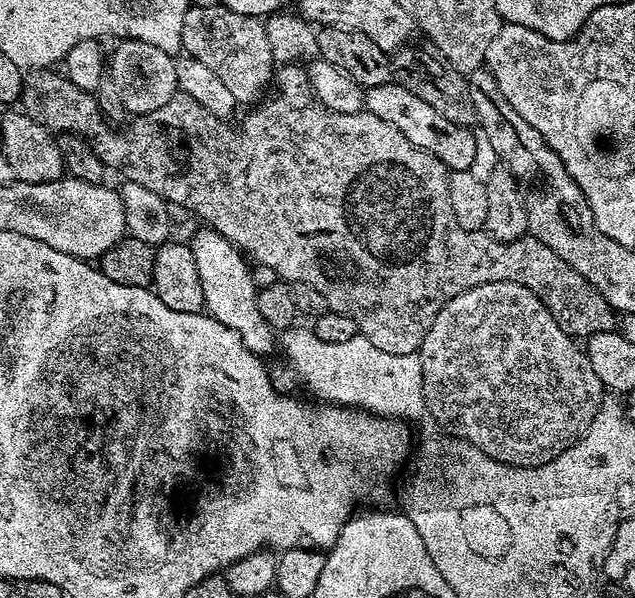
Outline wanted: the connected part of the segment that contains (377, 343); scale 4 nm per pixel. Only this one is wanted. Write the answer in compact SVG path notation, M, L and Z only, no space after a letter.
M302 64L280 65L276 68L273 74L273 88L269 95L264 96L248 112L252 113L240 123L239 129L234 129L231 123L224 118L205 111L205 107L201 107L201 103L197 103L197 99L176 92L175 97L169 99L169 103L165 103L165 107L157 107L157 111L136 116L130 122L132 125L128 133L118 133L115 130L118 128L112 127L103 112L99 110L98 96L85 92L81 87L73 87L73 83L68 81L62 72L56 71L54 68L32 69L26 74L23 82L21 109L22 112L28 113L34 121L41 123L41 127L50 129L56 135L75 133L79 137L93 139L95 154L101 159L104 167L108 170L123 169L127 165L126 180L141 184L146 190L153 191L169 206L180 205L187 209L188 214L195 216L196 213L203 220L204 226L214 229L216 233L229 239L229 243L237 246L240 253L250 258L255 265L270 267L271 270L277 271L279 278L288 283L296 281L317 287L317 291L321 291L321 295L325 295L325 303L330 312L349 315L349 319L353 319L353 323L357 323L362 337L369 339L369 343L373 343L373 347L381 347L381 351L389 351L389 355L418 353L421 343L425 339L425 335L429 335L429 327L433 327L433 319L437 319L441 307L445 307L445 303L449 303L457 295L485 283L508 281L509 283L521 283L521 287L529 287L529 291L533 291L533 295L537 295L537 299L541 299L541 303L545 303L545 307L551 312L553 319L572 339L586 339L594 333L609 333L616 328L617 314L603 298L601 291L597 291L597 287L593 287L585 278L577 275L577 271L573 271L573 267L569 267L569 263L565 263L565 259L561 259L561 255L557 255L557 251L549 251L549 247L542 245L536 237L528 235L518 237L515 241L499 241L496 237L490 237L483 229L465 231L461 227L461 223L457 223L457 219L453 219L453 207L449 207L449 187L447 186L449 170L447 166L440 163L432 153L426 153L424 149L418 149L416 145L409 143L409 139L405 139L405 135L401 135L401 131L397 127L385 123L385 119L377 119L377 115L366 111L353 115L345 115L342 111L329 111L329 107L325 107L313 95L313 91L309 87L307 70Z

